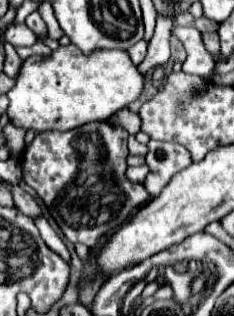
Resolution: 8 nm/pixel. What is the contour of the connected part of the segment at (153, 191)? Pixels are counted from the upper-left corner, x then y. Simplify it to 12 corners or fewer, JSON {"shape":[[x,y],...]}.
{"shape":[[151,140],[143,186],[157,196],[177,172],[191,166],[181,144]]}

